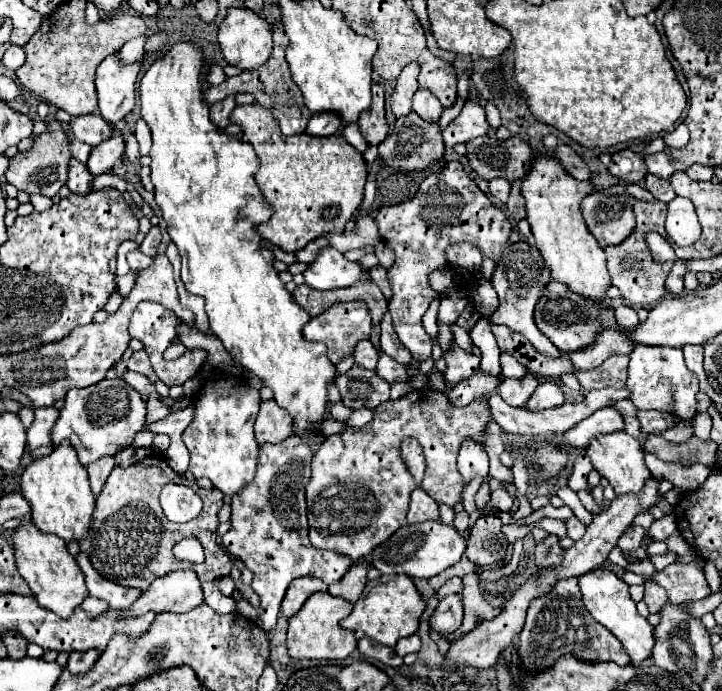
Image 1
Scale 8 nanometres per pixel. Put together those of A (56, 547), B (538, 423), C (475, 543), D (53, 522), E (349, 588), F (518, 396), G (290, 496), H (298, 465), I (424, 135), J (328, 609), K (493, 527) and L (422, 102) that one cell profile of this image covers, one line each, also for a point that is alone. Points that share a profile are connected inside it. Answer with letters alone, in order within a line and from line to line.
A
B
C K
D
E
F
G H
I
J
L

